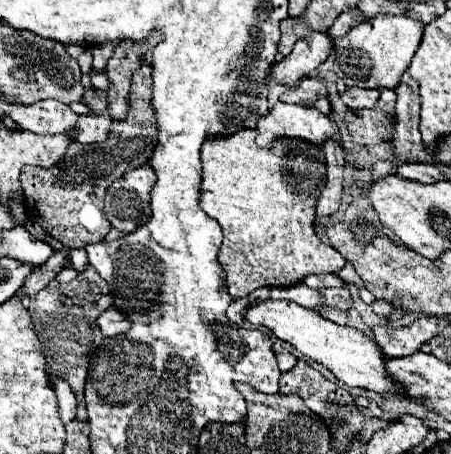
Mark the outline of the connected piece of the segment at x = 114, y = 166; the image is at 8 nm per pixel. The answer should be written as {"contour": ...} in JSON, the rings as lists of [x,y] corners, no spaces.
{"contour":[[[144,65],[134,73],[128,119],[114,123],[104,143],[82,145],[70,143],[66,157],[50,167],[24,167],[20,185],[24,189],[24,207],[28,217],[48,231],[56,241],[70,249],[82,249],[90,243],[104,241],[110,221],[104,213],[104,195],[108,187],[126,171],[146,165],[156,147],[156,117],[152,109],[152,67]]]}

